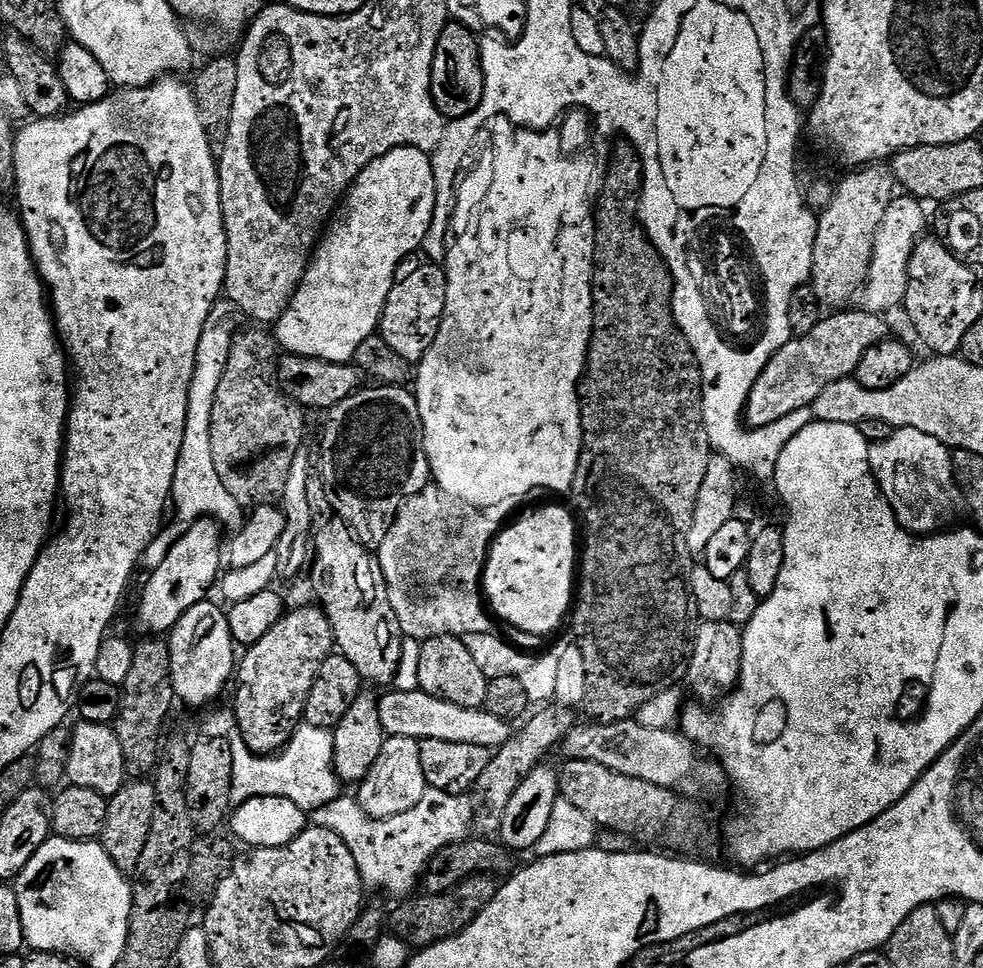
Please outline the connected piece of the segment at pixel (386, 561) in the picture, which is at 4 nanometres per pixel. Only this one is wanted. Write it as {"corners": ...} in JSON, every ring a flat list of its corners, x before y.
{"corners":[[435,486,422,489,417,496,410,498,400,507,396,520,390,526,390,534,386,534,386,538,379,546,378,559,388,587,388,601,398,618,401,633,409,641,412,639,423,642,439,636,463,638,493,631,493,617,482,595,484,564,488,561,489,552,492,551,493,540,513,519,512,510,512,504,475,508,454,498,454,494,448,494,446,490]]}

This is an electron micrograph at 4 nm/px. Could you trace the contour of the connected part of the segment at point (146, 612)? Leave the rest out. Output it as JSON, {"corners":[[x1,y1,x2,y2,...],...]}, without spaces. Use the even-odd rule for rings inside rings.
{"corners":[[200,517,200,519,196,520,195,523,189,525,187,527,187,529,185,529,179,539,177,539,176,541,173,541,173,544,168,548,168,552,167,552,167,556,166,558,163,559,163,562,161,562,158,567,156,569,153,569,151,571,151,574,149,576,151,576,150,580,147,582,145,588,144,588,144,592,142,594,142,598,140,600,140,608,138,610,138,624,139,626,148,631,145,633,148,634,166,634,169,633,172,629,174,629,176,627,177,622,179,622,181,620,181,618,183,618,186,610,190,610,192,609,194,606,198,605,201,603,201,601,207,599,209,597,209,590,212,586,217,583,217,580,219,579,222,567,220,568,220,564,221,562,224,562,224,544,223,544,223,548,222,548,222,534,224,534,223,529,221,528,221,525,212,519,212,517]]}

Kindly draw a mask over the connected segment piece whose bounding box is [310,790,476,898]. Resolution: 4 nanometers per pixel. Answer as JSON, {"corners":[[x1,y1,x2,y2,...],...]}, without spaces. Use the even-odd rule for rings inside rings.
{"corners":[[429,790,422,802,406,810,406,814,394,814,379,820,362,810,355,795,341,794,334,802,315,809,310,820,315,827,330,830,346,842,350,854,354,854,354,862,358,862,365,885,372,887,373,884,392,896,400,896,396,898,408,898,417,891,424,873,428,871,428,864,442,849,469,839,471,832,468,831,476,816,470,797,468,794,455,796,449,792]]}

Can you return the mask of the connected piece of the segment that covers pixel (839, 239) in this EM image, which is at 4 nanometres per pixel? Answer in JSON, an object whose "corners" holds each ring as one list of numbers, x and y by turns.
{"corners":[[877,162,859,170,852,170,848,177,839,185,835,185,832,200,819,213,816,222,816,237,814,238,814,262,812,263,812,278,810,287,819,298,821,305,828,310,840,310,852,299,857,299,866,277,871,273,870,262,872,252,875,250,876,232,880,229,880,223,886,216,886,210,892,204,894,193,898,185,891,167]]}

